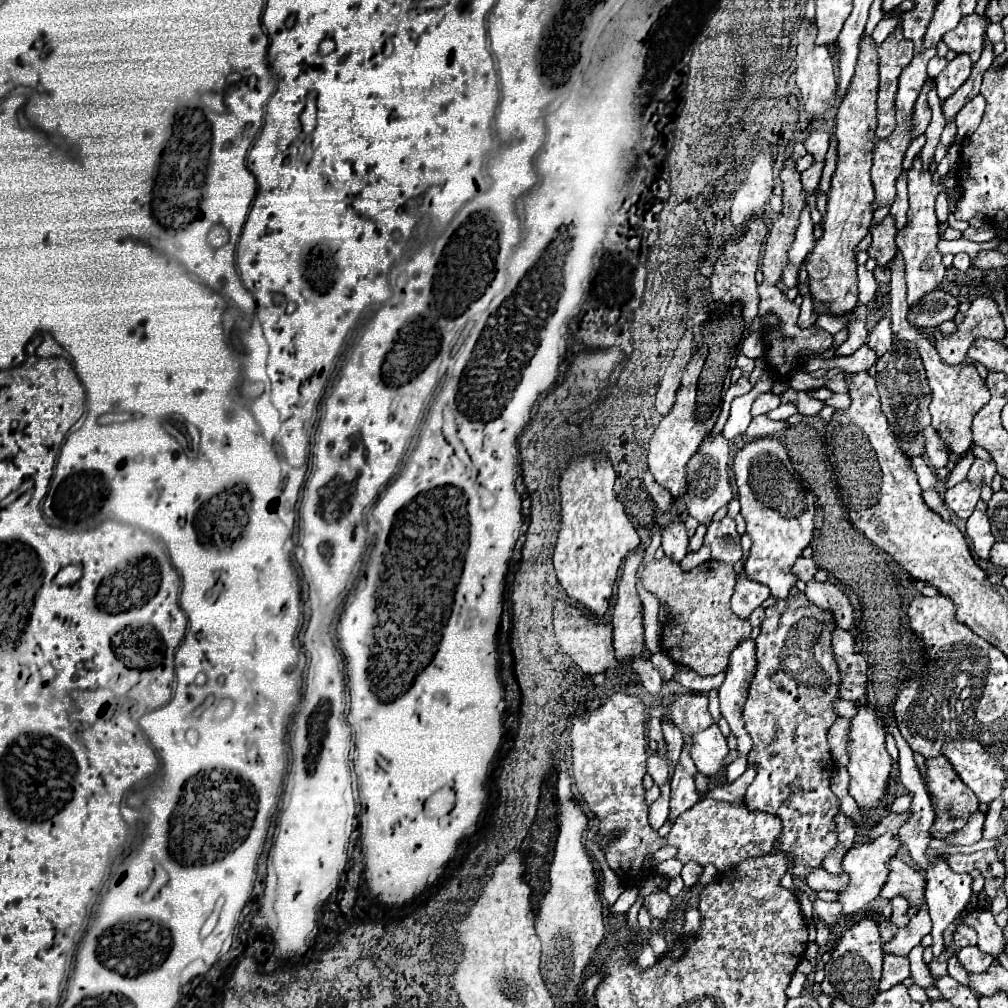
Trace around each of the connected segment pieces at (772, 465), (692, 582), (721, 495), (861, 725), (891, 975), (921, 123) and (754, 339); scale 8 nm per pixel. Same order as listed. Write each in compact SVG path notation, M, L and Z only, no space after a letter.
M762 437L746 443L734 457L732 461L732 471L736 477L736 487L738 487L738 501L742 505L740 515L746 521L746 535L752 539L752 549L750 557L744 565L746 577L750 581L762 583L772 591L774 599L786 599L788 589L794 587L796 577L792 577L792 561L800 557L800 553L810 545L812 541L812 531L814 531L814 495L800 483L792 461L782 447L782 443L774 437Z
M662 557L660 561L650 561L644 571L642 571L642 585L646 591L650 591L652 595L656 595L656 599L660 601L660 605L668 607L668 615L672 617L672 623L662 627L660 633L660 647L662 653L666 653L674 663L680 663L688 669L692 669L698 675L716 675L720 671L726 671L728 667L728 657L730 651L746 637L750 637L750 623L738 619L732 609L730 609L730 600L734 592L736 582L736 571L733 565L728 563L720 563L720 561L704 561L702 565L690 569L690 571L682 571L680 563L670 561L668 557Z
M722 433L704 435L700 449L690 457L690 461L686 465L686 481L688 481L688 491L686 491L688 515L696 517L704 525L710 525L712 515L720 507L724 507L732 501L732 487L730 487L730 477L728 477L728 441L724 439Z
M858 701L856 703L858 713L850 719L850 731L848 731L848 773L850 773L850 795L856 799L856 803L860 805L860 809L868 811L880 805L882 797L886 795L886 785L888 785L888 775L890 775L890 767L892 767L892 759L888 757L888 751L884 747L884 723L882 719L876 715L876 711L872 707L868 707L866 703Z
M884 957L882 979L880 979L878 989L880 991L888 991L890 987L902 983L906 977L910 977L908 957Z
M926 81L926 85L922 87L922 91L920 91L920 95L918 95L916 103L914 103L914 109L912 109L912 129L914 129L914 131L910 133L912 139L920 137L920 135L926 131L928 123L930 123L930 107L928 107L928 103L926 103L928 91L930 91L930 81Z
M757 331L745 338L741 345L741 353L751 359L760 357L764 353L763 332Z

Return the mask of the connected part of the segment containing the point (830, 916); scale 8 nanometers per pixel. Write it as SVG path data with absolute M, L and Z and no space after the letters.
M812 899L812 915L814 919L818 921L824 921L828 925L834 925L842 915L840 915L840 903L834 901L834 903L826 903L822 899Z

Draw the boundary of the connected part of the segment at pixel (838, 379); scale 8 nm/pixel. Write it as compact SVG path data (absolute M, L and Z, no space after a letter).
M838 373L838 375L834 375L834 377L826 383L826 387L828 387L832 393L848 393L848 387L844 387L844 379L846 379L846 375L844 375L844 373Z

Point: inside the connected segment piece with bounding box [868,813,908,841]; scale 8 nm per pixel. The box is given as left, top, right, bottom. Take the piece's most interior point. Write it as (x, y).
(891, 824)

